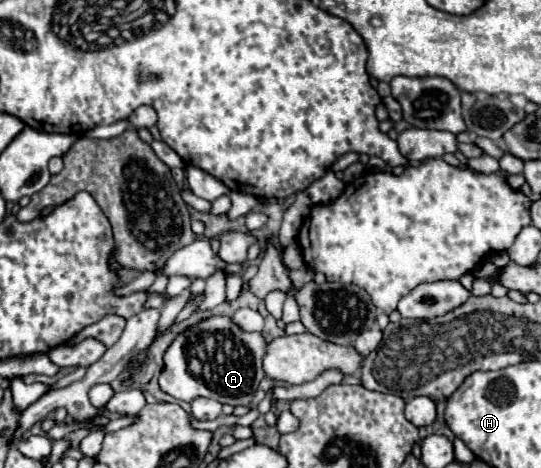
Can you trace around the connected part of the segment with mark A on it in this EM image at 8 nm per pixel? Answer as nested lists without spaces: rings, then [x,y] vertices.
[[[227,315],[207,317],[175,335],[163,355],[159,387],[163,393],[187,403],[197,397],[207,397],[233,407],[249,407],[257,385],[265,379],[265,349],[267,341],[263,333],[245,333],[239,325],[233,325],[233,319]]]

